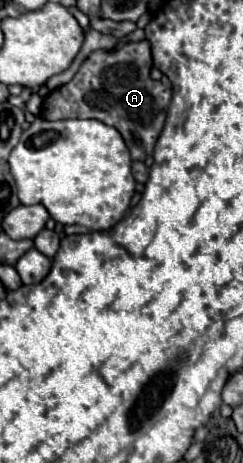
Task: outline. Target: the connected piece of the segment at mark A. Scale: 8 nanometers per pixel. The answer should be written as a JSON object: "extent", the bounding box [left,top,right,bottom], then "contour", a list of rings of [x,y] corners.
{"extent":[42,41,172,161],"contour":[[[148,41],[126,43],[118,51],[94,51],[78,69],[74,79],[48,95],[42,105],[42,117],[60,119],[98,119],[120,131],[134,161],[144,161],[154,149],[164,127],[166,107],[172,99],[170,87],[150,77],[152,49]]]}

